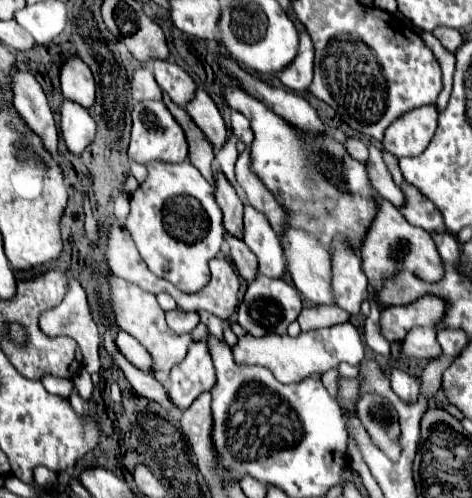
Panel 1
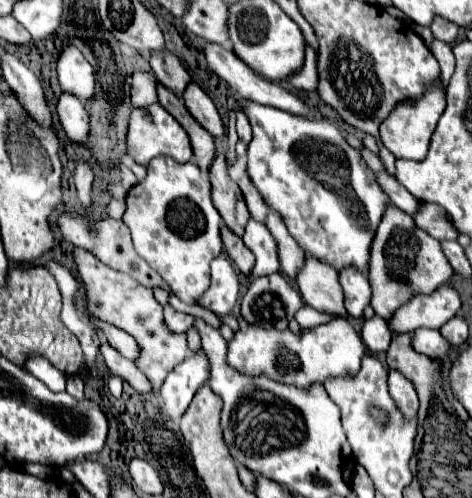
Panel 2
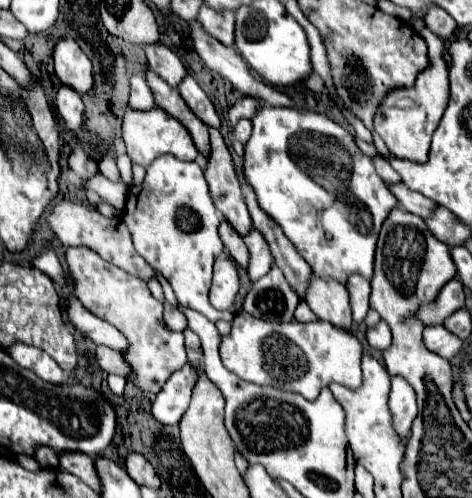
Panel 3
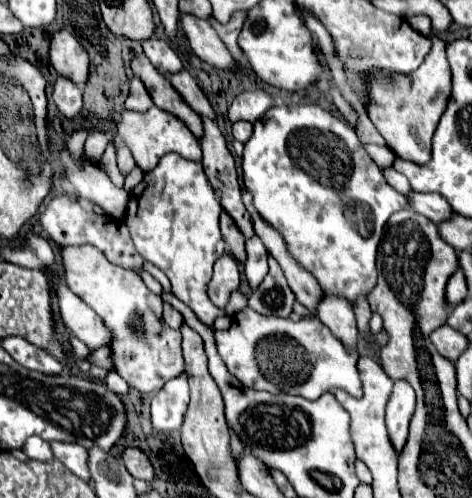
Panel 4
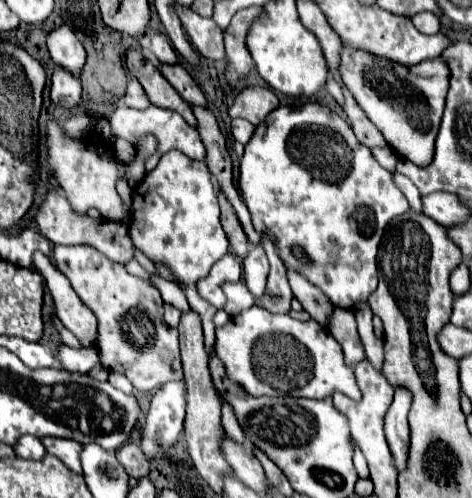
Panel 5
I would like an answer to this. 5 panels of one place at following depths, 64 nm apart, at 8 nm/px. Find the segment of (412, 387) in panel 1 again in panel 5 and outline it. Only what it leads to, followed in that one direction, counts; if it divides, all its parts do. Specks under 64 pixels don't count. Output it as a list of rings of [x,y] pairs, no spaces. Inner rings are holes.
[[[398,388],[394,392],[394,402],[384,420],[384,432],[394,456],[396,470],[404,470],[410,452],[410,424],[408,424],[408,410],[410,410],[410,392]]]

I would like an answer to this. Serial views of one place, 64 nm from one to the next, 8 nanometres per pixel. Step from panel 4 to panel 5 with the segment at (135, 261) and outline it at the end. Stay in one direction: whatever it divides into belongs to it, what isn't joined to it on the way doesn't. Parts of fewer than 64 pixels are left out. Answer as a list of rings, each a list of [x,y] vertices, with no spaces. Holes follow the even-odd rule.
[[[50,186],[44,194],[42,204],[38,206],[38,212],[34,216],[38,230],[42,236],[46,236],[50,242],[54,244],[64,244],[64,246],[74,246],[74,244],[88,244],[94,246],[96,250],[100,250],[102,254],[106,254],[110,260],[114,262],[128,262],[132,258],[132,240],[128,234],[128,226],[124,222],[110,222],[104,218],[90,218],[90,216],[80,216],[76,212],[72,212],[68,200],[64,198],[64,194],[56,188]]]

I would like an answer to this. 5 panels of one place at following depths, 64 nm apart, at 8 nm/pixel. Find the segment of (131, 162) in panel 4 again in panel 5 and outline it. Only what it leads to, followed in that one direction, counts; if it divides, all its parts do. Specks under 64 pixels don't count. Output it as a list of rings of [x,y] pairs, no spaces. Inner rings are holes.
[[[117,138],[114,143],[114,155],[122,162],[131,162],[134,158],[133,146],[124,139]]]

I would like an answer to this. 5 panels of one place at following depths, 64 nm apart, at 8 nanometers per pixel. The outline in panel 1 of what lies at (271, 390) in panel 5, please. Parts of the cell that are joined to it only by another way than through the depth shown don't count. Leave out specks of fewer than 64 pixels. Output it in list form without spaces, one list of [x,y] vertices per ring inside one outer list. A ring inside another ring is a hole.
[[[344,322],[320,330],[302,332],[296,338],[288,334],[280,336],[274,332],[268,332],[264,336],[244,334],[238,338],[236,346],[232,346],[232,356],[236,364],[264,366],[276,376],[276,380],[284,384],[296,384],[312,376],[322,376],[328,370],[336,370],[342,362],[350,362],[352,366],[358,366],[364,360],[364,344],[360,340],[358,330],[350,322]]]

